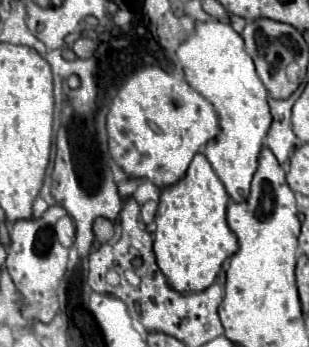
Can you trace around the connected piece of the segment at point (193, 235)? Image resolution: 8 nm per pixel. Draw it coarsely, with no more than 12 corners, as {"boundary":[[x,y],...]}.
{"boundary":[[203,154],[161,190],[153,252],[173,290],[207,290],[237,252]]}

